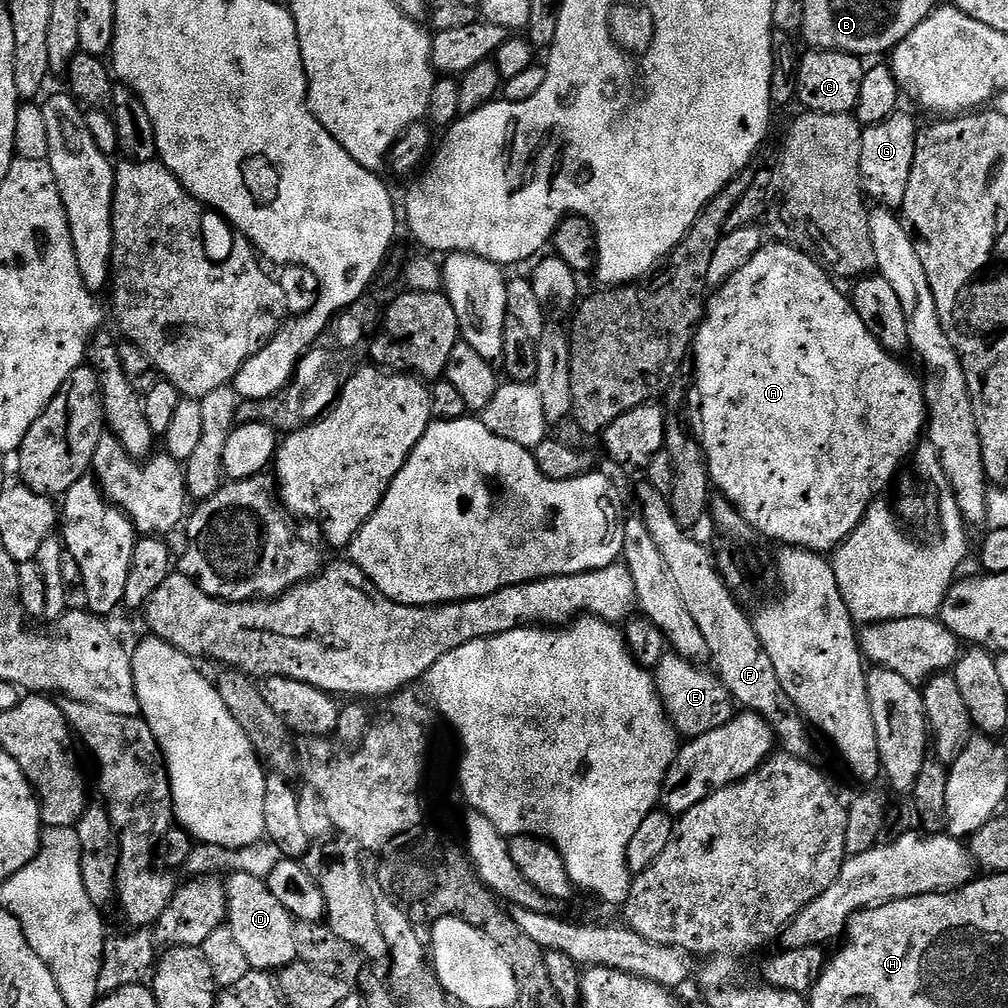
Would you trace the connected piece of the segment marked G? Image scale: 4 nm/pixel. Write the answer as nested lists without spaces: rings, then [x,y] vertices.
[[[897,114],[864,128],[862,138],[862,178],[869,201],[889,210],[899,209],[906,198],[906,182],[910,182],[910,166],[914,166],[914,146],[918,124],[908,116]]]

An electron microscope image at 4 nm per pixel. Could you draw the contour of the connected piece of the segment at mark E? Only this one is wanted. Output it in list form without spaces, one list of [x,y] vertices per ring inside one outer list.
[[[671,650],[665,651],[661,660],[654,665],[656,689],[664,712],[672,719],[677,733],[684,738],[710,734],[710,730],[726,726],[726,722],[730,722],[734,715],[732,695],[728,693],[715,671],[705,668]]]

